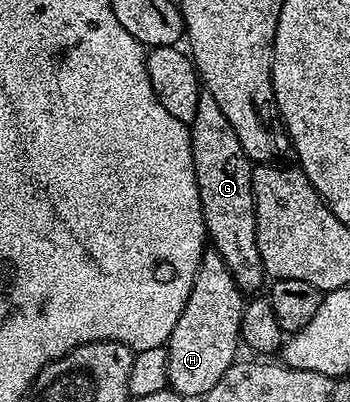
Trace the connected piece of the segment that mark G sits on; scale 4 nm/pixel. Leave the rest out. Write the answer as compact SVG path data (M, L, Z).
M201 89L198 96L198 112L194 112L190 133L194 176L204 213L207 241L214 253L222 256L230 276L234 276L237 288L242 292L259 291L256 289L266 282L266 275L262 252L258 252L256 201L252 191L254 164L248 159L246 152L242 152L238 132L234 132L230 120L226 120L218 100L214 100L214 96L210 96L206 89Z

